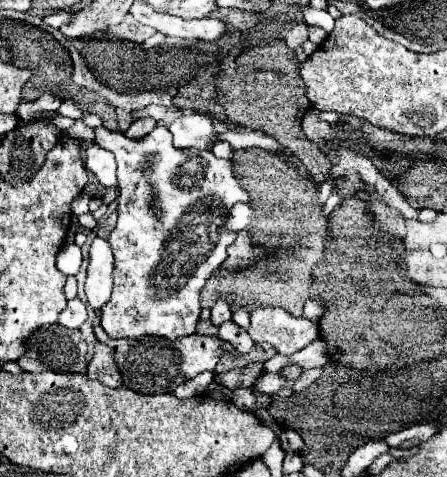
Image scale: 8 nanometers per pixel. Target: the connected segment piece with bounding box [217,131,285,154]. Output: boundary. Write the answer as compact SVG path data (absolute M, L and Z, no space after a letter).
M228 131L218 134L217 137L219 140L227 141L234 150L259 147L263 148L263 150L277 152L277 154L285 154L285 148L275 138L271 138L271 136L260 136L255 132Z

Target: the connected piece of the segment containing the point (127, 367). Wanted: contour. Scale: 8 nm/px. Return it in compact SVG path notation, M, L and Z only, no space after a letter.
M191 334L179 340L163 338L139 338L139 340L107 340L115 352L115 362L123 376L123 386L139 394L163 394L173 392L185 380L197 376L203 370L215 372L217 362L227 352L219 336Z

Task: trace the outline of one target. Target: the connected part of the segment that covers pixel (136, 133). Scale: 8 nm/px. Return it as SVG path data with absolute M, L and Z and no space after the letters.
M141 118L141 120L135 120L125 134L127 134L127 138L131 138L131 140L141 140L141 138L147 136L153 128L155 128L155 120L153 120L153 118Z

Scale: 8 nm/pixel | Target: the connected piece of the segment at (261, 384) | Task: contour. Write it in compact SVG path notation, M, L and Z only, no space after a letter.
M261 372L259 380L255 380L255 386L251 386L251 390L259 392L259 394L273 394L273 392L277 392L283 386L285 386L285 378L283 376Z

